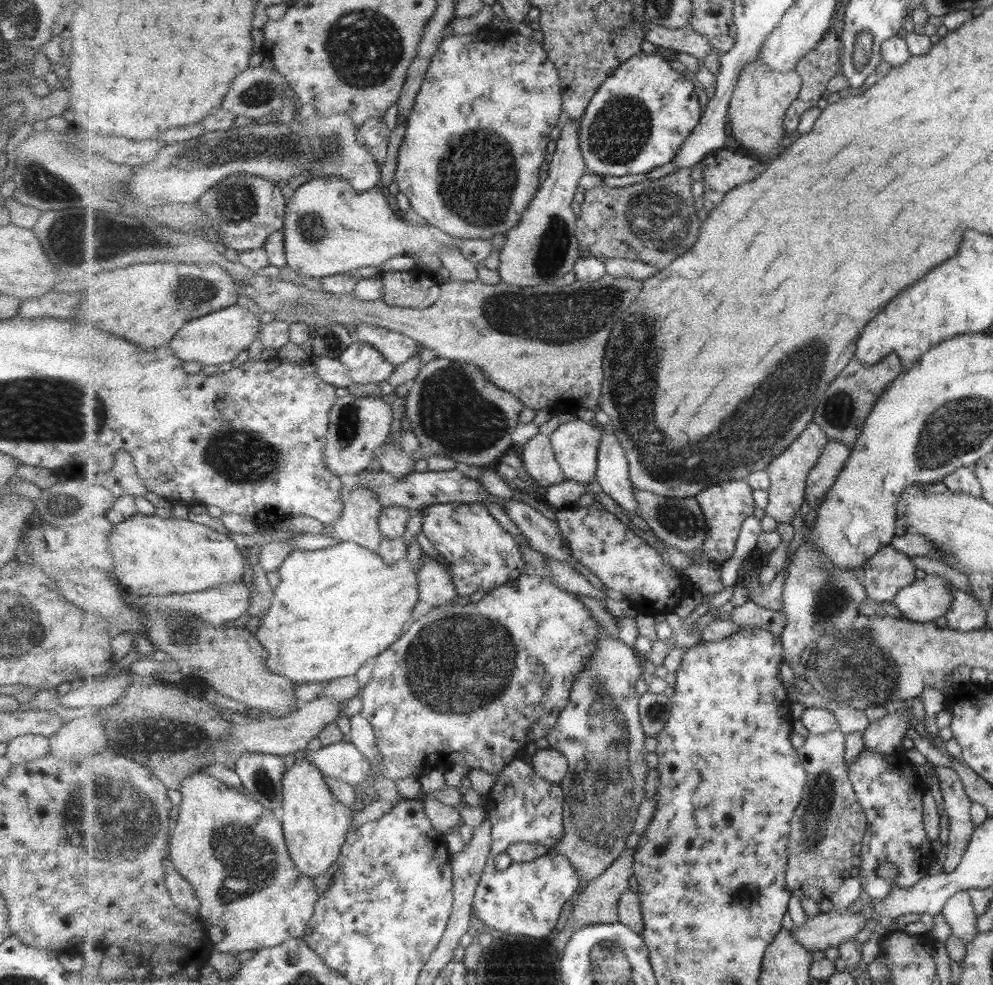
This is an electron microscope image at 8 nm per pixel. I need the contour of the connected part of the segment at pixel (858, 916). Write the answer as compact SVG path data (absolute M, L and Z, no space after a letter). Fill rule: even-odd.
M849 907L843 914L834 909L828 913L819 913L808 919L794 931L795 938L807 947L807 950L824 951L827 947L838 947L842 942L855 939L865 930L869 915Z

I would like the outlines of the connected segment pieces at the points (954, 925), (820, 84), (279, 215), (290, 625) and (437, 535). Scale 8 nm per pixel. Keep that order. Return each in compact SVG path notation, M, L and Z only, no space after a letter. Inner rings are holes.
M958 890L949 897L940 910L941 916L951 929L955 938L969 944L973 940L976 930L976 916L972 911L969 895L966 890Z
M831 27L823 40L798 63L795 70L801 76L803 86L799 99L785 116L787 135L799 132L802 114L817 106L817 102L823 99L829 80L842 70L839 64L840 38Z
M231 175L215 188L202 194L195 204L203 209L216 230L220 230L222 241L238 252L258 249L265 246L267 238L283 230L286 221L285 196L281 187L272 180L247 175Z
M341 541L322 550L296 550L283 561L280 583L273 590L269 612L254 635L269 651L268 669L296 684L327 684L337 678L354 676L373 656L379 657L394 645L416 619L415 604L421 600L419 572L427 564L427 556L417 561L405 558L395 565L383 561L378 552L355 542Z
M437 503L429 505L424 511L422 532L443 559L450 563L450 576L459 596L491 592L499 586L515 583L526 574L520 544L483 503Z

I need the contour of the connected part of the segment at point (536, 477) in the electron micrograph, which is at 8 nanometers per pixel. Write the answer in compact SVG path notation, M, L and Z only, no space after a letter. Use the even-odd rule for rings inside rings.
M537 433L520 449L523 467L541 491L547 486L566 480L549 435Z

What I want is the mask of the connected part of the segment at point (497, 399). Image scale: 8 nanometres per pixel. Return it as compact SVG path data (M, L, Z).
M437 356L410 383L401 411L420 441L415 460L440 454L455 463L481 467L515 447L511 434L525 407L520 398L491 382L481 366Z

